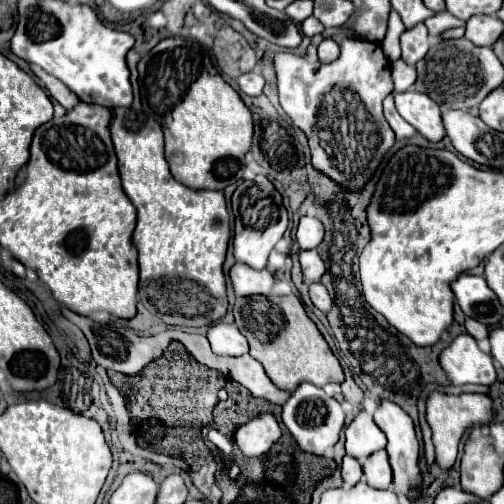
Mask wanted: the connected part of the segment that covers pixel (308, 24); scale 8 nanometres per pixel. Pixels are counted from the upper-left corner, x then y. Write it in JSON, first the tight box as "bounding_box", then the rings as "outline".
{"bounding_box":[301,17,323,37],"outline":[[[307,17],[303,23],[301,23],[301,31],[303,31],[303,35],[305,37],[313,37],[313,35],[317,35],[317,33],[323,33],[323,25],[315,19],[315,17]]]}

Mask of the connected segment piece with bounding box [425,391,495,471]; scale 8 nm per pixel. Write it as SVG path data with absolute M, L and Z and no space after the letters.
M431 391L425 399L425 415L427 415L427 423L433 433L435 463L439 465L439 469L449 471L455 465L461 437L469 433L473 427L489 427L495 419L495 407L489 395L479 395L479 393L449 395L441 391Z

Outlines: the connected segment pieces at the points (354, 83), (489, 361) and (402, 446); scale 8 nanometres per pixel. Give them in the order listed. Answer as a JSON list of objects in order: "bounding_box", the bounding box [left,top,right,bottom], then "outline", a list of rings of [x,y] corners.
[{"bounding_box":[275,39,395,189],"outline":[[[345,39],[341,43],[341,55],[333,63],[309,63],[305,57],[297,57],[293,53],[277,53],[275,71],[279,103],[293,125],[307,135],[313,167],[349,189],[361,189],[375,173],[383,155],[395,143],[395,133],[383,117],[383,99],[393,91],[393,81],[391,63],[383,55],[381,45],[363,39]]]},{"bounding_box":[439,333,497,385],"outline":[[[469,333],[455,337],[455,341],[441,353],[439,361],[453,385],[493,385],[493,379],[497,379],[493,357],[483,353]]]},{"bounding_box":[375,399,421,499],"outline":[[[383,399],[375,411],[375,423],[377,427],[387,435],[387,453],[389,453],[389,463],[393,467],[393,485],[397,487],[399,493],[403,493],[405,497],[413,499],[417,497],[417,489],[421,485],[421,475],[419,475],[419,467],[417,467],[417,457],[419,457],[419,443],[417,443],[417,435],[415,435],[415,427],[413,427],[413,419],[393,401]]]}]

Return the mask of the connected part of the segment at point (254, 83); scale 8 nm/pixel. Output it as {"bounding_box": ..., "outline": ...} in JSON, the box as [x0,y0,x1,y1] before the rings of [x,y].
{"bounding_box":[237,71,265,97],"outline":[[[251,71],[251,73],[241,75],[241,77],[237,79],[237,83],[239,83],[239,89],[241,89],[243,93],[251,95],[251,97],[261,95],[261,93],[263,93],[263,87],[265,87],[265,79],[263,79],[263,75],[257,73],[257,71]]]}

